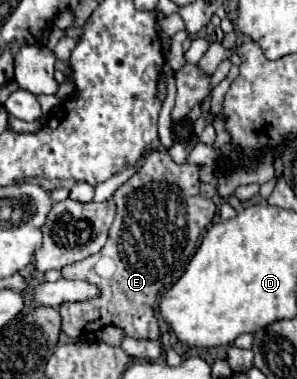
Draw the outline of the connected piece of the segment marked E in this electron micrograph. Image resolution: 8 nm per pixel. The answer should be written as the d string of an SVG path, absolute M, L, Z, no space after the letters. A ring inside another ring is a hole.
M161 145L153 153L145 157L145 163L141 169L137 169L113 195L111 201L117 207L115 221L109 229L107 243L103 249L91 257L85 257L83 261L77 261L75 265L65 265L61 269L63 279L81 279L89 281L99 287L99 295L91 301L77 301L77 303L63 303L59 307L59 313L63 317L61 329L77 339L83 333L95 333L99 327L117 325L121 327L129 337L133 339L159 339L159 323L155 317L155 305L159 293L167 291L185 271L187 263L195 255L197 241L201 231L211 225L211 219L215 217L215 203L211 199L201 197L199 193L199 167L197 165L177 165L167 149Z

